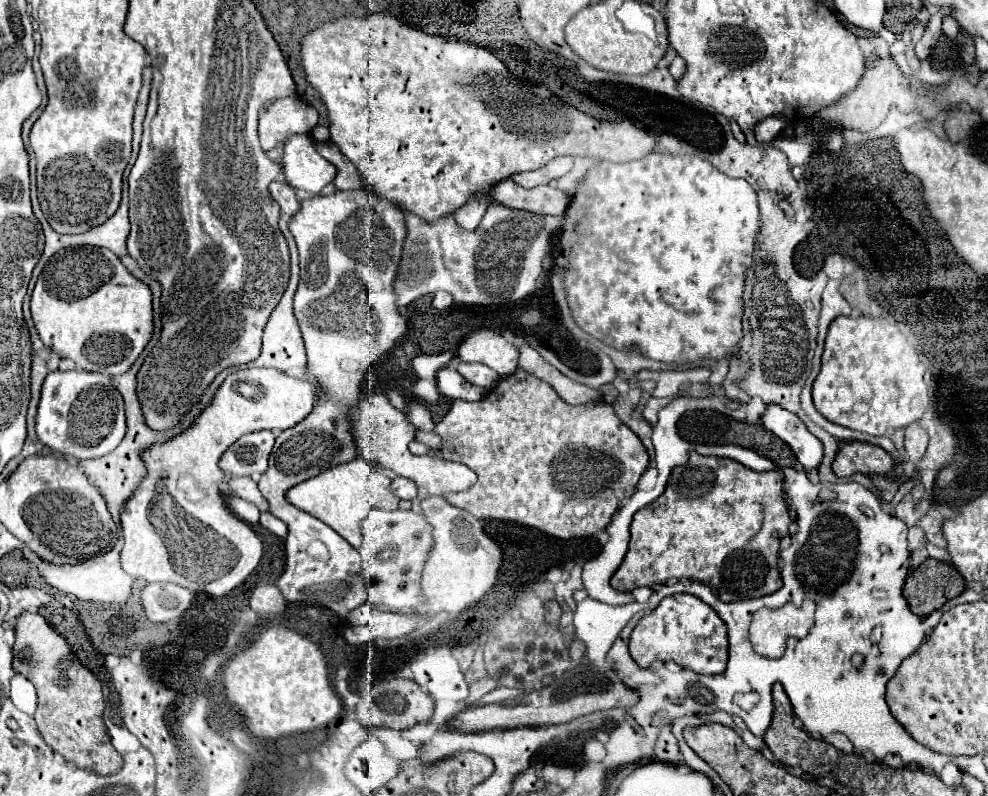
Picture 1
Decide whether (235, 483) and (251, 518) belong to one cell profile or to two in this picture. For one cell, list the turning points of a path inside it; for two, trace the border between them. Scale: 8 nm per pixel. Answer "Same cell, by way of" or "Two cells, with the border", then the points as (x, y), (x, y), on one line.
Two cells, with the border (229, 494), (236, 495), (238, 498), (251, 502), (253, 505), (256, 505), (258, 507), (258, 510), (261, 513)

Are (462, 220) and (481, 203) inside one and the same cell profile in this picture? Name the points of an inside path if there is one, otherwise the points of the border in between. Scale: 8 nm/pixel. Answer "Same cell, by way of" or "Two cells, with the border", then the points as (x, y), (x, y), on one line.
Same cell, by way of (473, 216)

